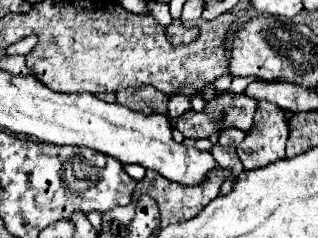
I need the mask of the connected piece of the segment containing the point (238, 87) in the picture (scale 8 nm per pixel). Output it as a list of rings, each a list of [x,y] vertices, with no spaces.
[[[235,76],[233,82],[231,82],[231,88],[229,88],[229,90],[235,92],[235,94],[243,94],[249,82],[263,82],[263,80],[261,80],[261,78],[251,78],[251,76],[249,76],[249,78],[239,78],[239,76]]]

